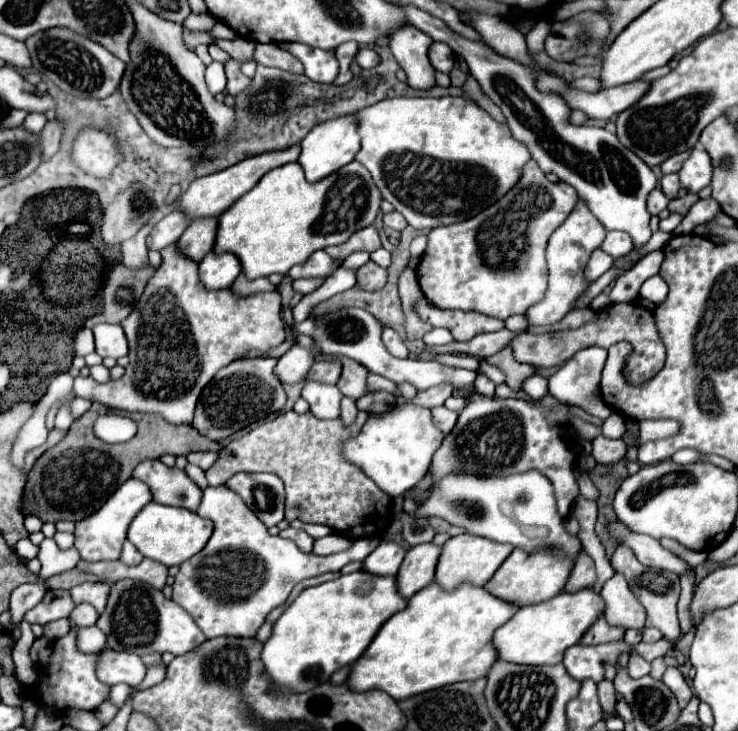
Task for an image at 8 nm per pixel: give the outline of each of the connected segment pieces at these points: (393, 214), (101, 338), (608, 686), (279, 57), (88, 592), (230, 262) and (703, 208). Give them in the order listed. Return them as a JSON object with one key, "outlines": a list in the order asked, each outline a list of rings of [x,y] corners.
{"outlines":[[[[390,211],[390,213],[382,213],[382,221],[386,227],[392,227],[396,231],[402,231],[408,223],[404,221],[404,217],[398,211]]],[[[100,323],[94,327],[94,337],[96,337],[96,353],[100,357],[118,359],[128,355],[128,341],[120,325]]],[[[604,679],[598,683],[598,697],[600,697],[600,705],[604,711],[614,713],[614,705],[616,705],[616,689],[612,685],[612,681]]],[[[258,43],[256,51],[254,51],[254,61],[268,65],[268,67],[280,67],[280,69],[286,69],[286,71],[292,71],[292,73],[304,73],[302,63],[292,53],[278,49],[272,43],[270,45]]],[[[82,583],[70,589],[74,603],[90,603],[98,613],[104,611],[110,585],[106,583]]],[[[208,253],[198,265],[198,275],[206,289],[228,289],[228,285],[232,285],[232,281],[240,275],[240,261],[232,255],[216,257],[216,253]]],[[[712,197],[706,201],[698,201],[692,205],[688,215],[682,219],[682,223],[674,229],[674,235],[690,235],[694,231],[694,227],[702,225],[704,221],[706,223],[712,221],[718,213],[720,213],[720,205]]]]}

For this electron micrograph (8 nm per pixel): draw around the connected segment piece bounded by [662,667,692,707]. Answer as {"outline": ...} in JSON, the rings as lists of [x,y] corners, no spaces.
{"outline":[[[668,667],[666,673],[664,673],[664,677],[662,677],[662,683],[664,683],[668,689],[672,689],[672,693],[676,695],[680,707],[690,701],[692,689],[690,689],[690,685],[686,683],[686,679],[684,679],[684,675],[680,673],[678,667]]]}

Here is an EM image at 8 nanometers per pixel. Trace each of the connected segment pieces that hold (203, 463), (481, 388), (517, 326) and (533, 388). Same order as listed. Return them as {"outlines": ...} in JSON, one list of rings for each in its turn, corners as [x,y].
{"outlines":[[[[190,453],[190,455],[188,455],[188,463],[198,465],[200,469],[206,471],[206,469],[216,461],[216,455],[218,455],[218,453]]],[[[478,375],[478,379],[476,379],[476,391],[478,393],[482,393],[482,395],[488,395],[488,397],[492,397],[495,395],[496,385],[486,377],[486,375]]],[[[513,315],[505,320],[505,327],[510,331],[523,330],[528,326],[528,321],[525,315]]],[[[532,375],[524,381],[522,389],[524,389],[524,393],[528,393],[534,399],[542,399],[548,395],[548,379],[540,377],[540,375]]]]}

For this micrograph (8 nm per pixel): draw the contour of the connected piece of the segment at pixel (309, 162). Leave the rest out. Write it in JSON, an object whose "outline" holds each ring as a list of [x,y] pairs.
{"outline":[[[348,115],[348,117],[338,117],[336,121],[328,121],[324,125],[316,125],[316,129],[312,129],[308,137],[304,137],[298,163],[304,169],[308,183],[316,183],[332,175],[336,169],[348,165],[354,159],[354,153],[360,149],[360,137],[354,127],[356,127],[354,115]]]}

